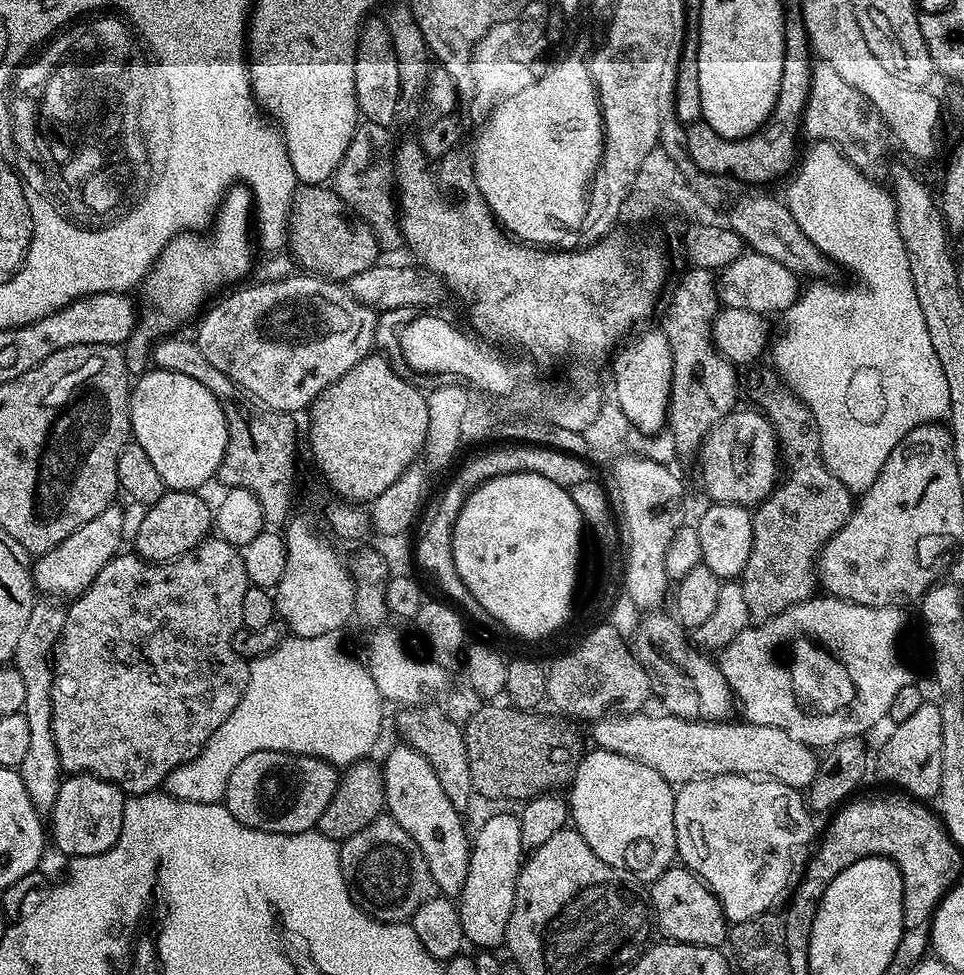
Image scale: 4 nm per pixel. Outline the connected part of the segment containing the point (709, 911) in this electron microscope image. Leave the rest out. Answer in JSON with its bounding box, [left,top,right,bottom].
[650,866,730,948]

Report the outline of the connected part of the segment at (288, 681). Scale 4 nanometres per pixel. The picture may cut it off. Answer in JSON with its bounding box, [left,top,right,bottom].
[162,632,386,804]

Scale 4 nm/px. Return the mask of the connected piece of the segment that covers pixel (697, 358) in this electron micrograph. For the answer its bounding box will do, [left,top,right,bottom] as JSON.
[662,267,740,456]

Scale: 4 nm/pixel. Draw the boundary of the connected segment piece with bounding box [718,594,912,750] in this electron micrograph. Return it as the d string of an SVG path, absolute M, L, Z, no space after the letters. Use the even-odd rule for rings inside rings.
M813 594L810 599L790 606L777 616L753 623L746 630L742 630L742 634L738 634L734 642L719 649L718 663L733 697L738 701L739 711L740 708L744 711L743 719L750 724L786 730L790 738L813 750L827 750L843 739L863 737L875 721L886 718L893 711L892 703L899 698L900 691L912 684L912 672L900 661L900 652L896 649L900 631L904 628L904 616L900 611L901 609L896 606L862 606L849 600L840 600L837 596ZM800 635L813 636L814 639L821 640L828 647L825 649L846 668L854 684L853 701L849 705L834 712L804 712L805 705L798 699L791 675L787 671L784 673L780 668L772 668L772 659L775 658L776 651L786 647L791 640L798 639Z

